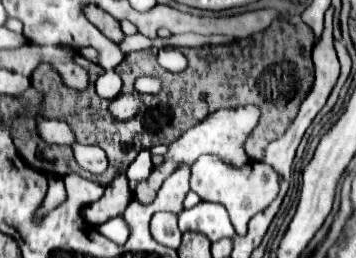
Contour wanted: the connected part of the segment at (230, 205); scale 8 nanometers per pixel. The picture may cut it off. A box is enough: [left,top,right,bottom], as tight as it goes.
[191,156,279,234]

